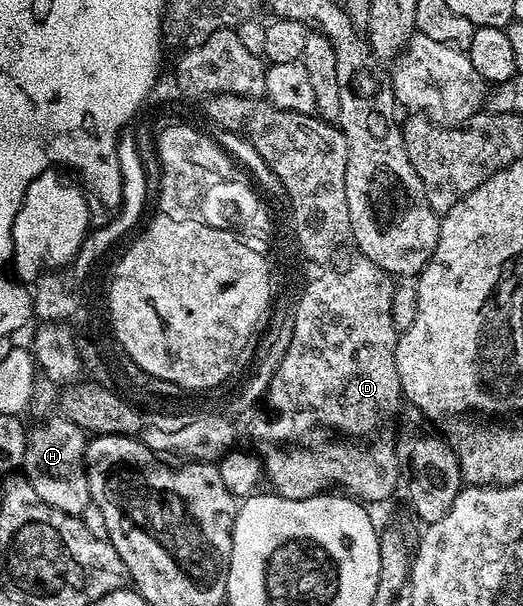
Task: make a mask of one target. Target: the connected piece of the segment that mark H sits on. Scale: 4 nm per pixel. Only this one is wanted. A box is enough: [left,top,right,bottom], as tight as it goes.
[24,414,92,517]

